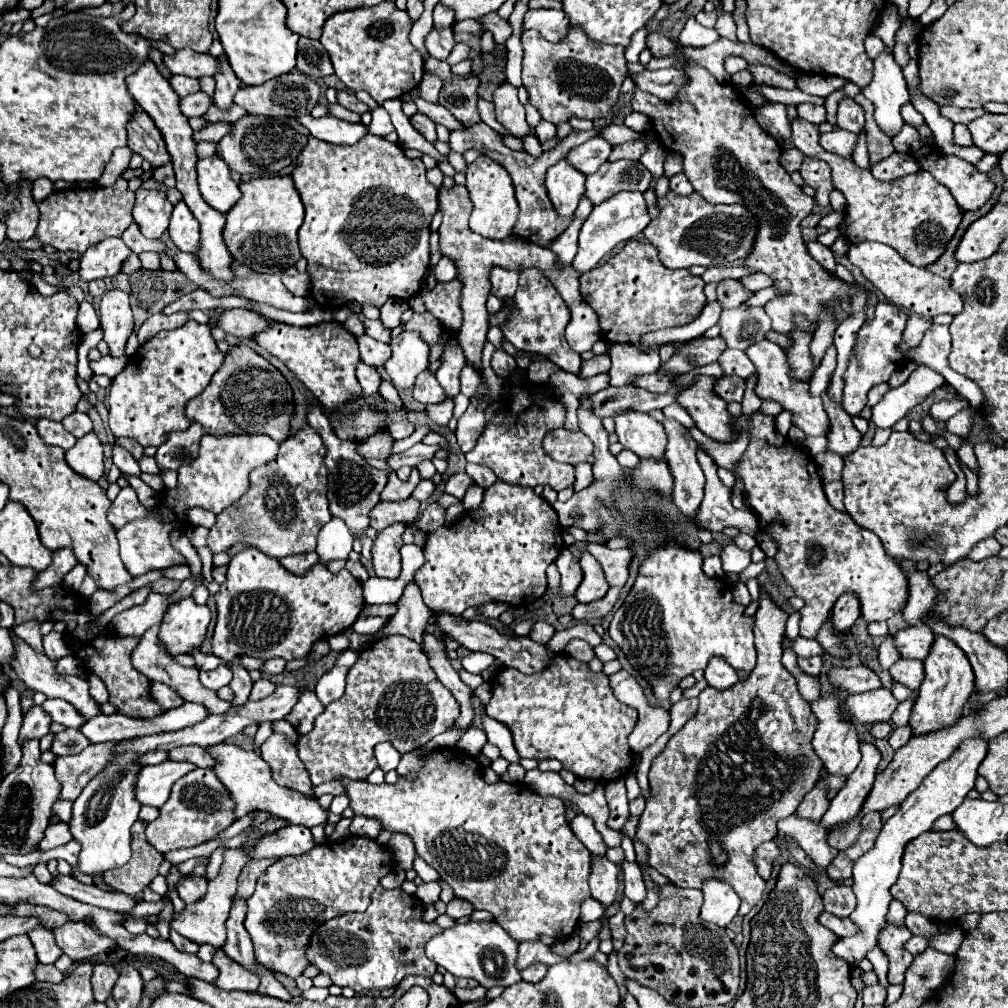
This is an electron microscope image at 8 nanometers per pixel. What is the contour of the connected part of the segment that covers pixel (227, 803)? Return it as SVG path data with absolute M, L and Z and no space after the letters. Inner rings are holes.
M195 768L183 778L179 778L173 788L169 800L159 808L157 820L147 824L147 842L159 850L179 850L179 848L193 848L217 836L231 824L231 796L223 784L219 784L217 776L209 768Z

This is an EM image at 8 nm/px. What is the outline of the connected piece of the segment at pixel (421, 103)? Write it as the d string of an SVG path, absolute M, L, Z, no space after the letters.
M409 92L407 96L403 96L401 100L403 100L403 102L415 102L421 114L429 116L435 124L443 124L447 130L459 130L459 128L463 128L463 124L461 124L459 120L455 120L455 116L453 116L447 108L443 108L441 104L429 104L429 102L425 102L423 98L413 96L411 92Z

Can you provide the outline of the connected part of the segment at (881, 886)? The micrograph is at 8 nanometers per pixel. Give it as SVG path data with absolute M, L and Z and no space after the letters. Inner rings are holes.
M973 738L973 740L965 740L959 750L955 750L947 760L943 760L943 764L939 764L923 782L917 790L913 790L903 804L899 806L899 810L885 822L875 846L865 852L855 864L853 864L853 892L857 898L857 906L851 912L851 922L859 928L853 936L845 936L839 938L831 952L833 956L845 960L851 968L865 958L865 954L869 950L873 950L879 944L879 934L885 928L885 916L889 912L889 904L893 900L893 896L889 894L889 888L895 884L899 872L901 872L901 856L903 856L903 848L907 846L907 842L911 842L913 838L921 836L923 832L929 832L933 822L939 816L951 814L967 796L967 792L973 788L975 784L975 776L977 776L977 768L983 762L983 758L987 756L987 742L981 738Z

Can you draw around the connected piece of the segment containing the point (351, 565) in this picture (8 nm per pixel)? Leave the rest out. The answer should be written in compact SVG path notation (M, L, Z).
M348 560L346 569L357 579L359 582L364 582L369 578L369 574L361 562Z

